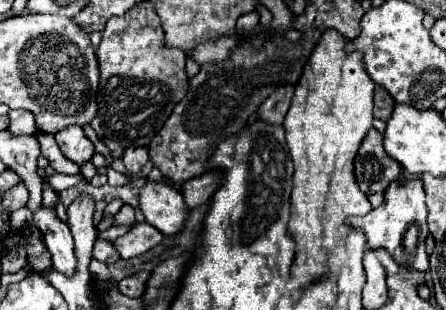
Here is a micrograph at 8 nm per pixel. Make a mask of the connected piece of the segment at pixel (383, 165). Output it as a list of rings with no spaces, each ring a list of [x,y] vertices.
[[[371,127],[355,157],[355,179],[361,191],[367,197],[385,191],[391,181],[397,181],[399,173],[401,165],[385,153],[381,147],[381,133]]]

